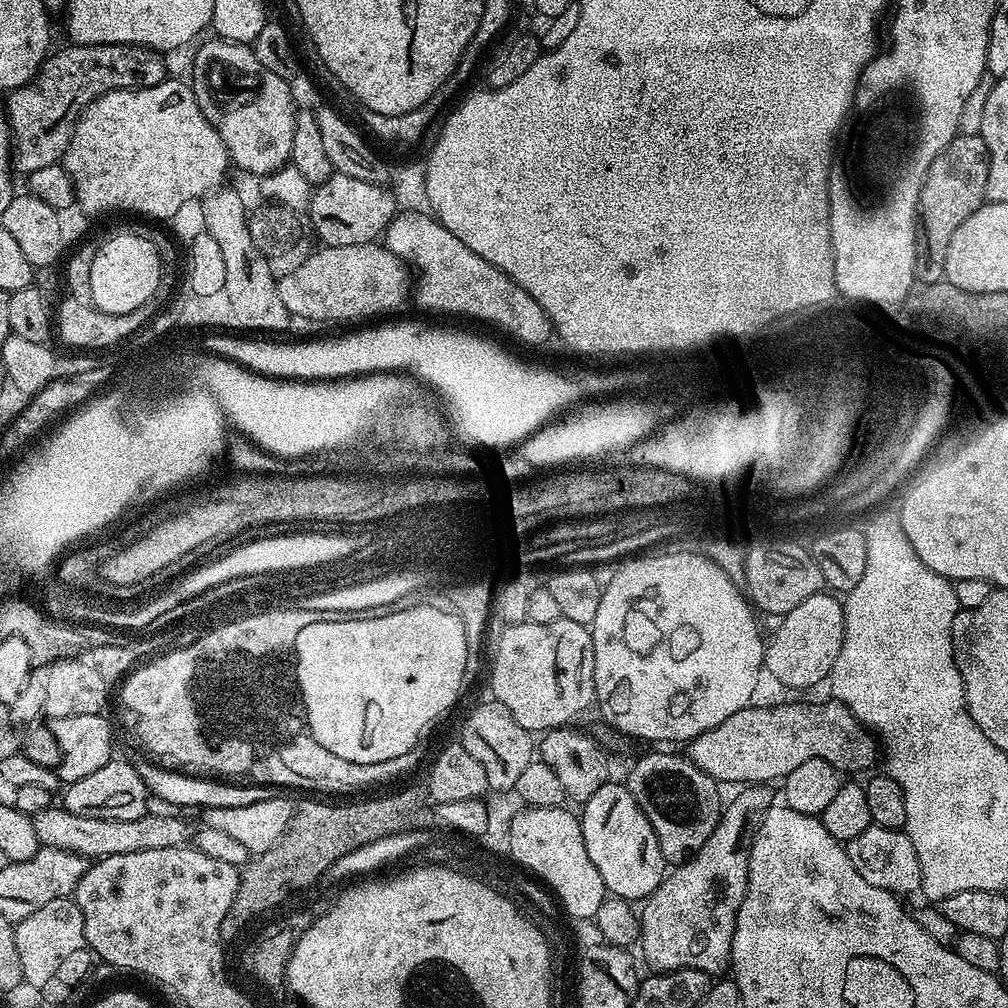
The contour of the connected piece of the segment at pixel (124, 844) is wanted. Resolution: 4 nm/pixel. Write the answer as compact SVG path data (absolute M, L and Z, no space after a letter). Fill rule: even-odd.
M53 806L42 810L34 817L36 822L36 829L38 830L38 838L41 845L45 848L57 848L58 850L70 850L79 856L87 856L89 858L99 858L102 856L113 856L114 854L134 854L134 850L166 850L167 848L178 848L187 845L190 840L190 832L188 836L188 824L180 816L152 816L153 814L146 814L142 818L130 818L129 820L107 820L106 818L82 818L82 814L70 814L62 806Z

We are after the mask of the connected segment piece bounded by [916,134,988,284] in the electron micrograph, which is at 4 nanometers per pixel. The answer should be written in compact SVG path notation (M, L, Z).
M957 134L951 142L934 158L930 170L920 188L918 220L922 232L927 237L926 250L919 253L916 262L916 279L924 284L934 283L944 274L944 251L948 249L954 230L974 210L986 202L988 191L988 151L986 142L979 134L964 136Z

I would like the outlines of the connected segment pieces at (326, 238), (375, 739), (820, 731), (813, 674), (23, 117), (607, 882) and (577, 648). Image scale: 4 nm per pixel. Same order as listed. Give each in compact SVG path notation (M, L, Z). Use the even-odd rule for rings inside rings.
M333 171L326 182L315 185L308 200L306 216L312 219L312 228L321 245L358 246L373 243L383 237L392 217L398 211L397 197L383 183L372 183Z
M422 602L417 608L398 610L398 614L386 614L385 620L368 620L365 618L364 624L315 624L313 622L308 632L304 632L304 636L300 636L300 680L304 680L304 696L308 696L308 712L312 712L312 728L316 728L316 736L322 736L325 745L331 745L336 750L349 753L350 758L373 758L373 760L386 762L387 759L394 759L396 752L404 752L404 748L408 748L408 744L412 744L412 740L416 740L416 732L420 732L420 728L424 728L424 724L435 725L439 721L439 716L446 715L455 706L456 700L461 699L462 693L457 690L456 684L460 684L460 668L467 668L467 662L464 660L464 635L460 633L460 624L456 624L456 615L455 611L448 616L440 616L440 612L428 612L428 603ZM312 633L315 633L320 644L312 646L308 642L308 636Z
M828 698L828 701L825 704L776 704L773 708L756 708L757 706L749 706L747 708L743 708L742 710L738 710L738 714L730 714L730 718L726 718L726 722L722 722L722 726L714 726L714 730L706 730L706 734L702 734L698 738L694 738L690 743L687 745L686 755L689 760L692 761L694 766L698 766L698 770L702 770L706 774L710 774L710 778L714 778L717 780L721 785L724 784L736 784L735 786L747 786L749 784L768 784L769 782L773 782L772 780L776 780L776 782L783 781L784 777L790 774L790 770L794 770L798 766L802 766L802 762L810 762L810 758L822 758L826 762L830 762L830 766L834 766L837 772L841 774L847 774L847 772L864 772L867 773L869 770L867 768L872 768L875 764L878 764L878 741L875 736L872 735L871 732L868 731L864 725L859 724L859 722L854 718L854 714L850 714L850 710L845 706L845 704L841 704L839 700L835 698Z
M820 591L810 598L806 598L806 602L798 602L798 606L794 606L794 610L790 610L779 621L780 624L776 628L776 633L766 640L764 650L764 668L777 680L780 684L785 684L788 688L812 688L815 684L820 684L829 679L832 674L832 667L838 658L838 654L842 650L842 642L844 641L844 606L843 603L835 595L829 594L827 591Z
M68 42L65 45L65 48L58 49L57 47L44 59L43 66L36 71L34 78L30 78L30 82L7 93L6 111L8 128L12 131L12 163L17 173L31 174L34 170L42 170L42 166L61 163L70 146L72 127L76 124L76 119L85 108L91 106L98 98L102 98L102 94L158 86L169 75L168 68L164 65L165 57L153 48L143 48L137 44L73 44Z
M615 782L603 784L595 794L590 794L578 815L586 854L590 854L590 862L602 874L605 889L613 897L629 902L640 902L651 896L664 881L666 865L658 838L627 786Z
M558 619L539 625L538 622L528 620L523 624L509 624L503 629L504 633L496 640L496 653L492 656L492 696L491 699L497 704L506 706L510 714L514 714L514 722L522 726L530 734L543 734L551 728L563 728L573 723L575 716L580 716L588 707L593 707L596 698L596 687L594 686L594 642L591 631L585 625L578 622L570 622L566 619Z

